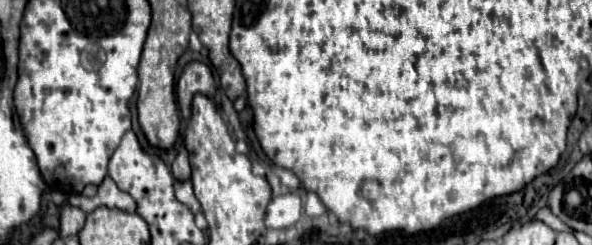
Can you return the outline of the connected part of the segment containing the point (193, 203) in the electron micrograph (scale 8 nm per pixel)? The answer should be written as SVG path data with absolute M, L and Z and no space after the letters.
M187 181L187 183L175 183L175 195L177 195L177 199L179 199L183 205L187 205L195 215L201 211L201 205L199 205L199 201L197 201L195 195L193 195L191 181Z

